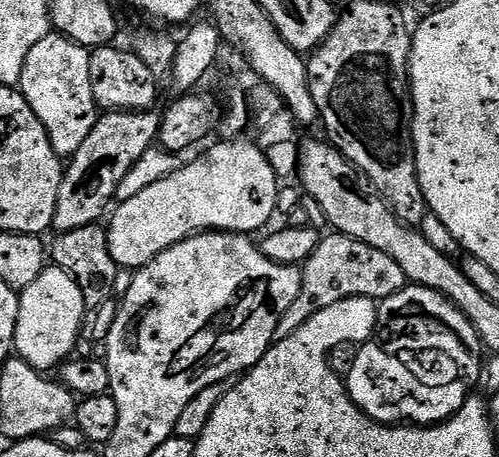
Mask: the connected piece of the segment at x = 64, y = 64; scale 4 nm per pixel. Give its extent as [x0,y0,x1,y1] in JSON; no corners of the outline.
[19,34,99,158]

